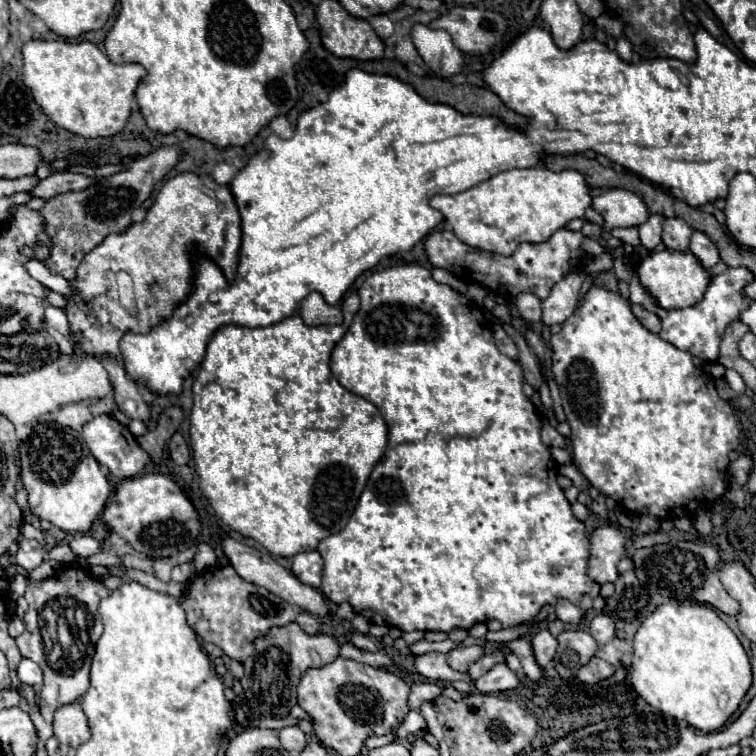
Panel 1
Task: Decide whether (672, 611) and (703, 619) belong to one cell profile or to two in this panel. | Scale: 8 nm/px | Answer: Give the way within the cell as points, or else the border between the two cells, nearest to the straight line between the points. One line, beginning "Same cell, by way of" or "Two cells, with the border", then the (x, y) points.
Same cell, by way of (683, 619), (694, 613)

